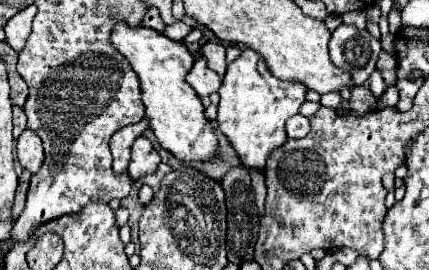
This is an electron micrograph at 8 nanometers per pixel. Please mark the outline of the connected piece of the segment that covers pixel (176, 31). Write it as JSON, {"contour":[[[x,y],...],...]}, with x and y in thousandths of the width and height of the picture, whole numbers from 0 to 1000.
{"contour":[[[415,78],[410,93],[396,93],[396,100],[387,100],[387,122],[382,130],[392,130],[392,137],[401,137],[401,144],[410,144],[410,152],[420,152],[434,122],[443,122],[448,115],[448,100],[438,100],[438,93],[429,93],[424,78]]]}

